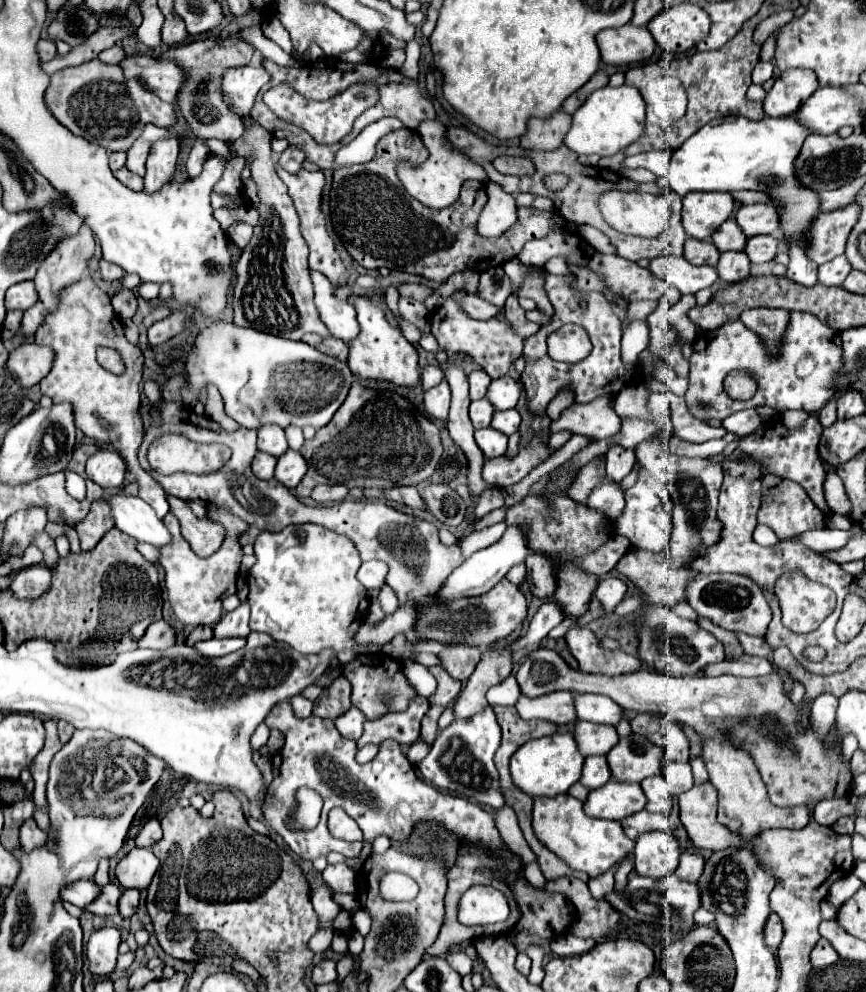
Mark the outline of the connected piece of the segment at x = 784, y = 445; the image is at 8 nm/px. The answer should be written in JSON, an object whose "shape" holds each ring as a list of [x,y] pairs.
{"shape":[[[809,417],[805,421],[805,427],[801,431],[789,431],[785,429],[783,425],[763,425],[759,431],[751,433],[749,437],[741,439],[739,441],[739,449],[743,449],[745,453],[751,453],[755,455],[767,469],[767,473],[773,473],[777,477],[783,477],[783,479],[791,479],[795,483],[799,483],[807,493],[809,497],[813,499],[813,503],[823,511],[823,513],[831,513],[831,509],[827,507],[825,503],[825,497],[823,497],[823,477],[825,477],[825,469],[819,461],[819,455],[817,455],[817,443],[819,443],[819,437],[821,437],[821,423],[817,417]]]}

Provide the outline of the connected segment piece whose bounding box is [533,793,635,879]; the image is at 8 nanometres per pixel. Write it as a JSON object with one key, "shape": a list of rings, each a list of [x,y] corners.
{"shape":[[[569,793],[557,797],[535,797],[533,799],[533,829],[535,835],[547,845],[557,857],[569,867],[585,871],[591,879],[609,871],[615,863],[625,859],[633,851],[633,841],[625,837],[619,821],[595,819],[585,815],[583,803]]]}

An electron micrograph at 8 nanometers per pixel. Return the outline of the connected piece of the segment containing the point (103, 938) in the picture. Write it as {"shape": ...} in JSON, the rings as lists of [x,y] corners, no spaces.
{"shape":[[[115,927],[97,929],[87,943],[87,959],[89,971],[95,975],[109,975],[115,969],[117,947],[119,947],[119,931]]]}

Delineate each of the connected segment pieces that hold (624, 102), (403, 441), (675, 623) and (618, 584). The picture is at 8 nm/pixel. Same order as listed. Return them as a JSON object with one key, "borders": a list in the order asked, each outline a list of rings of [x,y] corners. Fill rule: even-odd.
{"borders":[[[[621,85],[621,87],[601,87],[597,89],[575,113],[573,113],[573,125],[569,133],[565,135],[565,145],[573,149],[575,153],[597,153],[599,157],[615,155],[617,151],[623,151],[627,145],[639,139],[645,127],[645,101],[637,87]]],[[[355,383],[329,425],[321,427],[311,441],[301,447],[309,471],[295,487],[299,499],[307,499],[315,485],[347,485],[349,489],[417,487],[437,469],[443,445],[439,429],[409,399],[393,391],[367,389]]],[[[643,607],[639,615],[635,615],[641,623],[641,645],[639,645],[639,657],[649,667],[671,673],[671,675],[695,675],[705,669],[705,665],[719,663],[725,659],[723,645],[705,629],[701,629],[695,621],[677,617],[667,607]]],[[[605,577],[599,581],[595,589],[595,597],[603,603],[605,613],[613,613],[615,605],[623,601],[625,593],[627,593],[627,583],[619,577]]]]}

